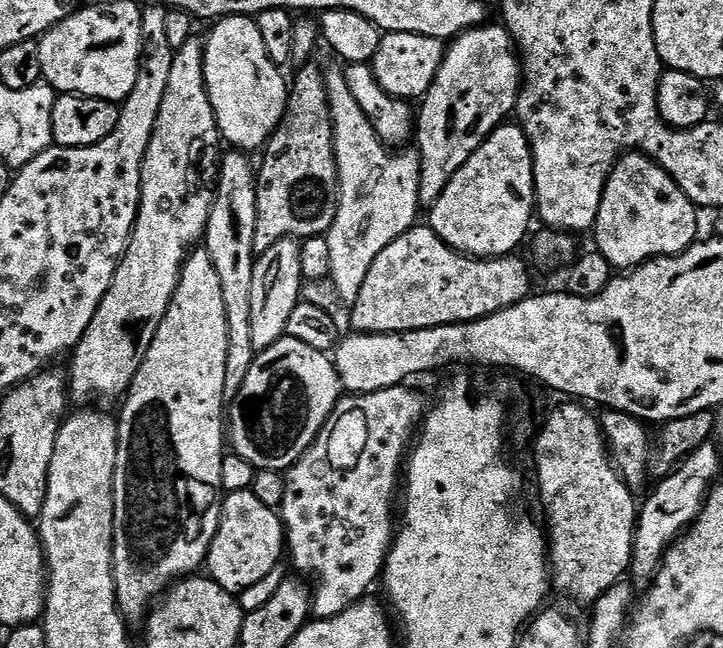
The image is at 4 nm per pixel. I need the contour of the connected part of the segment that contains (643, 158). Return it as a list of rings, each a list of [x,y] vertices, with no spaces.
[[[630,150],[621,155],[608,175],[592,231],[593,245],[613,269],[631,270],[647,260],[687,250],[699,237],[698,215],[692,200],[651,157]]]

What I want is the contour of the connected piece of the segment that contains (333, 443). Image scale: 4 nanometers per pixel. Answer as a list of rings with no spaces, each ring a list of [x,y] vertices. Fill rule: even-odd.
[[[399,386],[396,388],[386,388],[377,392],[362,392],[359,394],[341,395],[340,401],[332,408],[332,413],[328,415],[328,421],[322,426],[320,433],[316,435],[316,441],[310,445],[298,463],[287,469],[284,481],[284,497],[278,509],[278,515],[284,521],[284,534],[286,537],[286,552],[292,555],[292,564],[300,572],[312,571],[312,576],[316,579],[310,588],[310,608],[319,619],[325,620],[330,616],[337,616],[349,605],[356,603],[365,595],[364,592],[372,583],[379,581],[382,576],[384,559],[388,556],[388,549],[392,547],[394,539],[394,524],[392,528],[392,495],[397,495],[398,481],[402,476],[402,465],[406,460],[406,453],[414,440],[414,433],[418,425],[426,415],[426,403],[415,392],[412,386]]]

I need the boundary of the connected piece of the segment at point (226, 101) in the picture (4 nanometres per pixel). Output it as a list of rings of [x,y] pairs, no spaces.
[[[226,16],[211,25],[212,33],[206,36],[204,45],[204,85],[208,87],[210,106],[214,110],[216,129],[233,149],[263,149],[280,127],[285,112],[288,111],[290,84],[281,69],[266,54],[266,42],[262,42],[262,30],[258,30],[251,16]]]

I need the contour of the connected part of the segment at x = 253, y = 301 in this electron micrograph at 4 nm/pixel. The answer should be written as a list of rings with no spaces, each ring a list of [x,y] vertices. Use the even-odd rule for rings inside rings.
[[[299,239],[279,240],[270,250],[259,253],[253,266],[250,291],[250,338],[256,350],[269,348],[286,335],[286,318],[301,304],[300,289],[305,281],[300,261]]]

